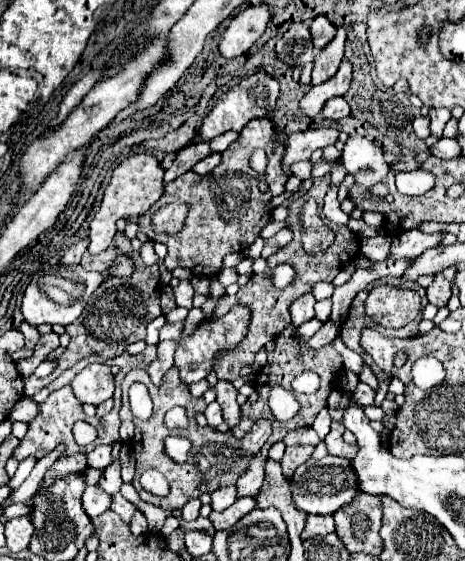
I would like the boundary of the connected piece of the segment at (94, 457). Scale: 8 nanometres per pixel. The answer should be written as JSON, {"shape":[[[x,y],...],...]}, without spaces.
{"shape":[[[96,446],[88,454],[88,468],[106,468],[114,462],[112,458],[112,446]]]}

